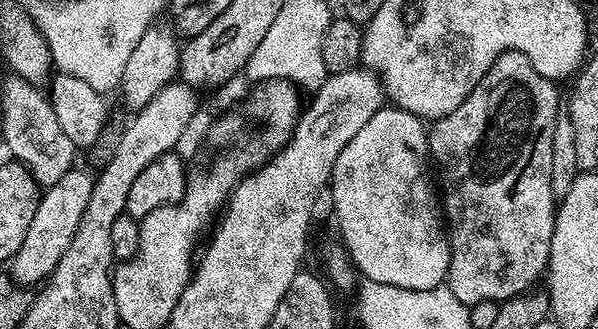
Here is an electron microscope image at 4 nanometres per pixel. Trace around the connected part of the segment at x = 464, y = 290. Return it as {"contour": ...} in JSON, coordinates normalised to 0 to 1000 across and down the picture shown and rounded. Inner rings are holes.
{"contour":[[[853,149],[851,158],[838,164],[824,191],[824,204],[818,204],[818,216],[808,231],[804,252],[798,252],[798,264],[791,264],[791,277],[784,277],[784,289],[771,313],[771,325],[764,325],[764,337],[732,359],[719,383],[717,465],[726,498],[727,489],[734,498],[734,526],[741,535],[737,635],[744,650],[744,684],[751,699],[754,739],[754,784],[751,787],[744,863],[747,875],[758,884],[758,897],[764,897],[764,909],[771,909],[771,921],[778,921],[783,933],[808,927],[813,915],[839,921],[849,915],[853,903],[866,903],[870,891],[883,888],[893,869],[888,863],[901,839],[903,851],[916,827],[918,751],[925,726],[931,632],[931,605],[925,593],[925,568],[921,565],[925,544],[925,386],[938,350],[935,283],[928,271],[933,271],[930,249],[911,240],[911,228],[905,228],[905,216],[898,216],[898,204],[891,204],[891,191],[876,161],[868,158],[866,149]]]}

